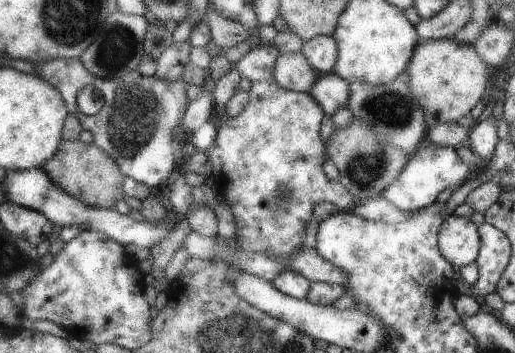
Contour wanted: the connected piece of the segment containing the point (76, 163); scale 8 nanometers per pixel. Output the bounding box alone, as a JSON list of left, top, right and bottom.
[42,139,124,209]

